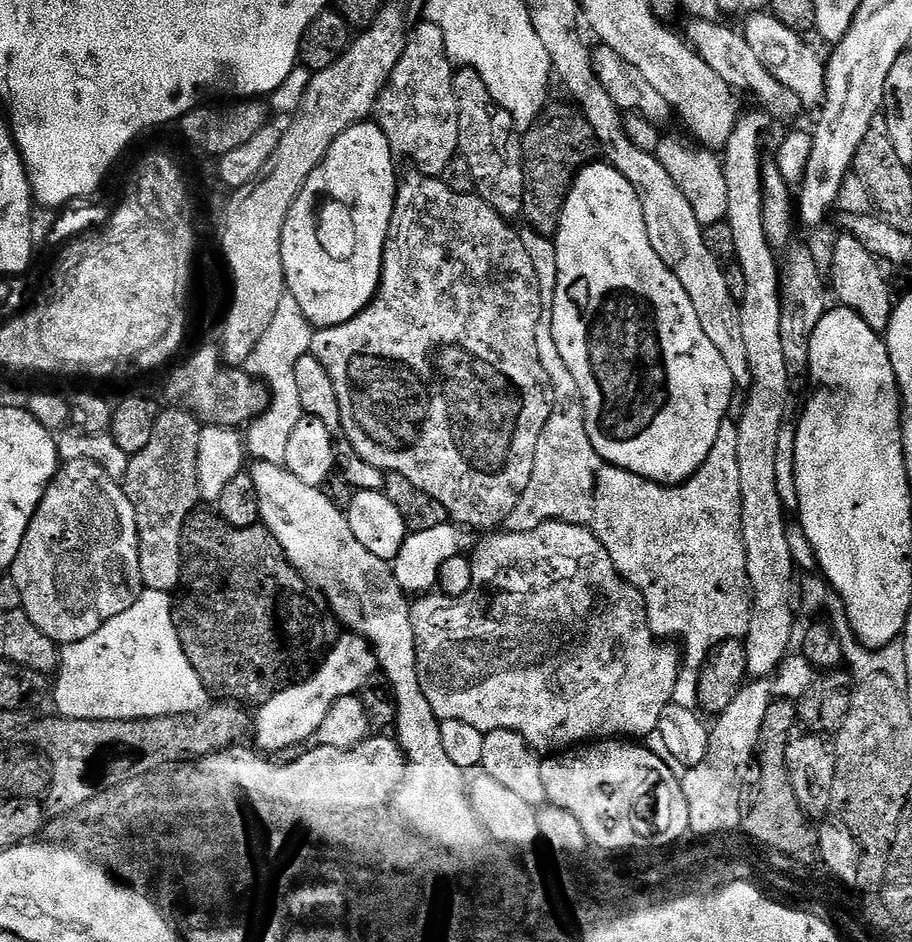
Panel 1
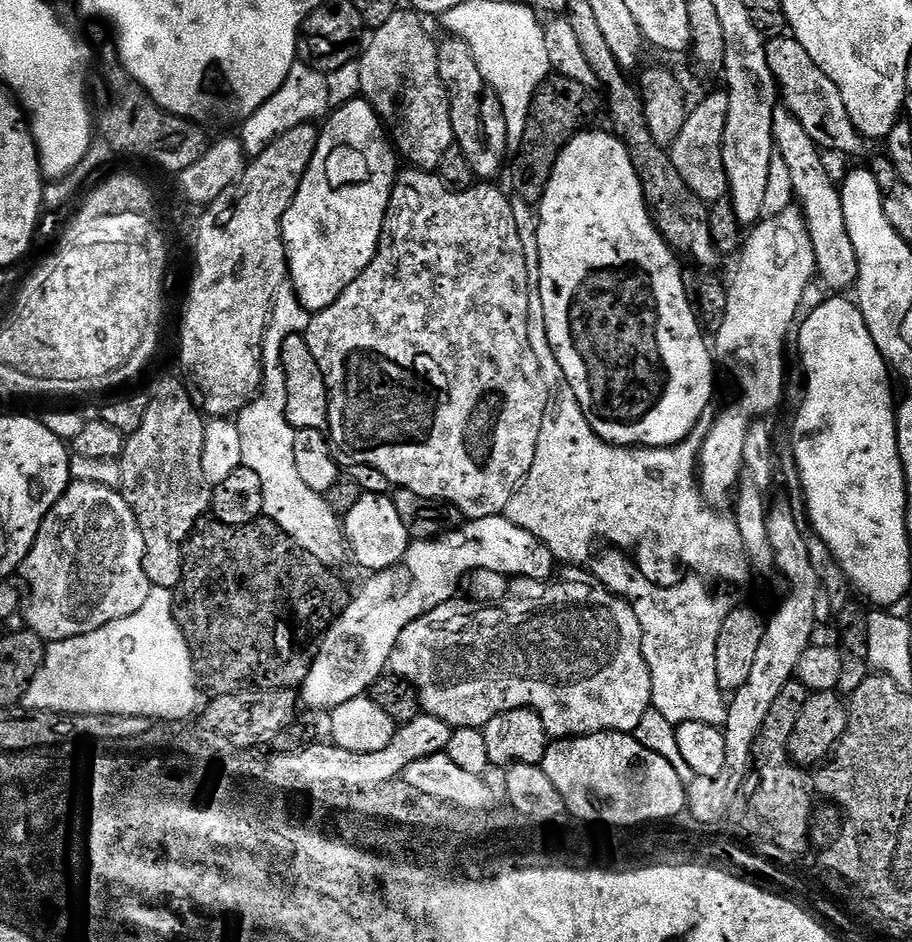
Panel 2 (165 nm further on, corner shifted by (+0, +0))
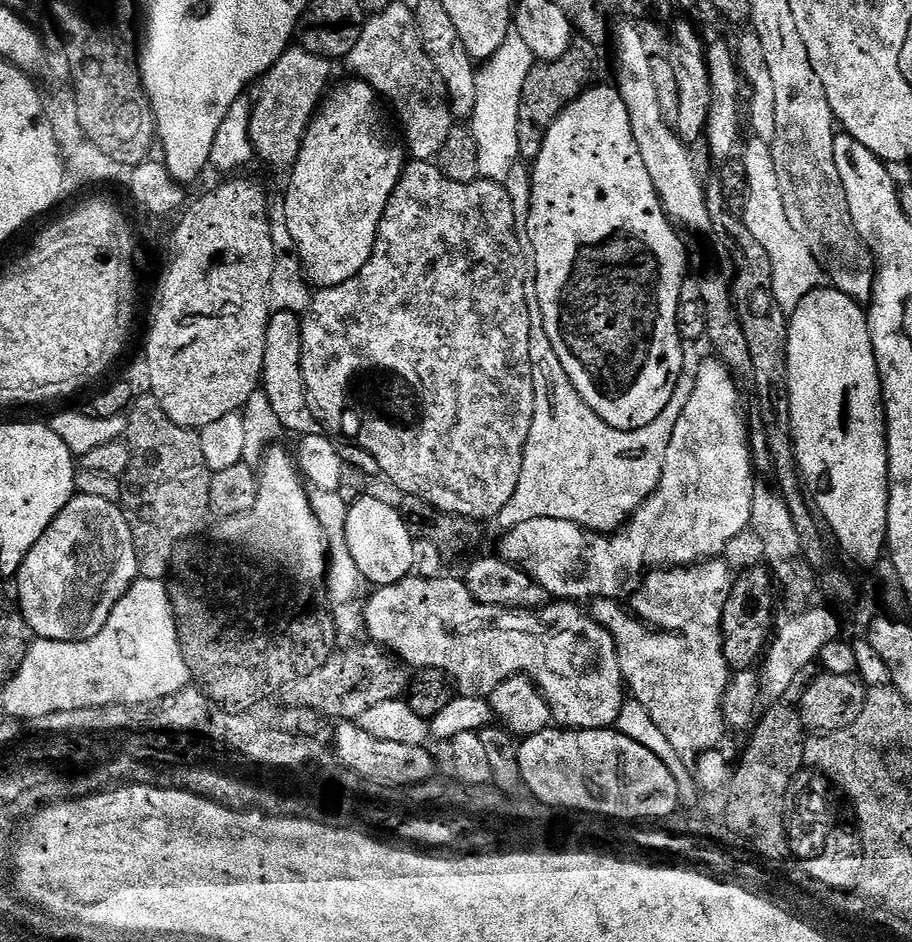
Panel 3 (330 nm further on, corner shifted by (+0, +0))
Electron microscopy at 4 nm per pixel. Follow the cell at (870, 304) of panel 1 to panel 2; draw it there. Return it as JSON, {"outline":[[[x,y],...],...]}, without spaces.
{"outline":[[[777,110],[774,114],[772,143],[782,162],[786,162],[786,167],[790,170],[795,199],[804,214],[804,221],[808,223],[810,242],[814,242],[816,276],[824,279],[828,288],[851,289],[858,278],[858,258],[854,242],[850,242],[850,234],[846,230],[839,187],[835,183],[832,185],[832,180],[824,169],[825,157],[821,149],[816,147],[810,134],[802,130],[802,124],[786,110]]]}

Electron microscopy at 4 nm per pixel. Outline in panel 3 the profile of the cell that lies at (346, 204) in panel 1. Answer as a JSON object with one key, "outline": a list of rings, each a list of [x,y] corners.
{"outline":[[[348,78],[345,84],[334,88],[331,89],[332,97],[330,92],[312,117],[302,142],[302,150],[290,169],[292,177],[288,180],[288,193],[282,197],[296,254],[304,266],[307,279],[320,288],[338,286],[357,276],[362,266],[366,266],[376,245],[380,219],[406,163],[405,149],[398,140],[396,145],[396,140],[380,113],[382,100],[376,91],[359,78]]]}

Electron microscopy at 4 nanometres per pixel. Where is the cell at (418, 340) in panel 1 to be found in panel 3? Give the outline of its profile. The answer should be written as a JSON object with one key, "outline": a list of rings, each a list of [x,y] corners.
{"outline":[[[412,160],[405,163],[404,171],[400,174],[400,181],[394,186],[390,194],[390,202],[380,219],[376,245],[372,256],[362,266],[360,273],[346,282],[342,282],[333,288],[320,288],[312,297],[312,304],[302,316],[302,374],[304,375],[304,389],[308,392],[309,401],[314,409],[315,415],[325,424],[329,433],[337,437],[345,436],[355,447],[366,450],[378,462],[381,473],[405,496],[417,496],[428,504],[432,504],[438,510],[449,512],[455,516],[465,516],[477,522],[484,520],[495,521],[500,512],[514,498],[514,490],[518,486],[518,478],[522,474],[522,458],[526,450],[526,438],[530,438],[530,426],[534,422],[534,378],[532,377],[532,363],[530,362],[530,326],[534,319],[534,308],[530,303],[530,260],[526,255],[525,245],[522,243],[521,233],[514,230],[514,206],[510,203],[510,197],[503,183],[494,180],[477,178],[469,180],[467,184],[454,182],[442,174],[442,170],[435,163],[427,160]]]}

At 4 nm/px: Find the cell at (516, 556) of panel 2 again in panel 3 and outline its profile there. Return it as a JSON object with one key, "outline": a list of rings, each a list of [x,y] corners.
{"outline":[[[711,358],[712,360],[704,360],[700,364],[700,369],[694,372],[694,383],[692,393],[686,402],[686,406],[682,410],[682,414],[678,418],[678,422],[674,426],[674,434],[670,438],[670,446],[666,446],[666,462],[662,462],[662,478],[658,482],[658,486],[648,496],[648,499],[628,517],[628,523],[623,528],[617,528],[615,532],[601,534],[599,532],[589,532],[580,524],[566,522],[558,518],[534,518],[530,522],[522,522],[522,526],[514,526],[507,529],[503,533],[504,541],[500,544],[498,555],[501,560],[507,560],[508,563],[517,565],[530,574],[530,578],[534,578],[543,586],[545,593],[549,597],[555,598],[560,602],[584,602],[587,596],[616,596],[636,575],[647,573],[649,570],[663,570],[666,568],[682,568],[689,564],[698,564],[705,560],[711,560],[724,554],[731,540],[739,538],[743,532],[749,531],[752,523],[752,515],[750,514],[750,506],[754,502],[754,486],[758,483],[757,477],[754,475],[752,467],[752,450],[750,447],[750,428],[744,424],[744,412],[740,409],[740,392],[738,381],[723,360],[719,358]]]}

